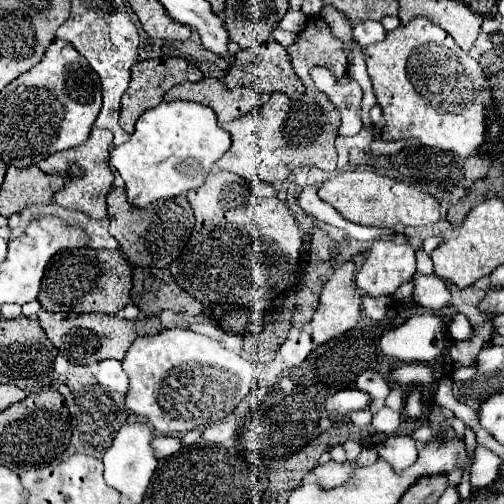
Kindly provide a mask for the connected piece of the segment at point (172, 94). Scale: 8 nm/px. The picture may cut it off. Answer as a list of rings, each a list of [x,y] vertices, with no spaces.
[[[203,78],[199,82],[181,82],[173,86],[165,100],[191,100],[215,110],[219,122],[229,122],[249,114],[261,106],[261,96],[253,88],[229,90],[217,78]]]

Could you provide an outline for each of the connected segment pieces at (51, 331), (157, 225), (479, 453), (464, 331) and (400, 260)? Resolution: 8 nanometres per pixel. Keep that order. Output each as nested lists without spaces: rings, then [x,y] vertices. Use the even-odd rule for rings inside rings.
[[[39,312],[39,324],[45,330],[47,338],[55,344],[60,353],[66,354],[75,364],[95,364],[105,359],[121,361],[127,348],[133,344],[137,336],[157,334],[163,330],[159,316],[145,316],[143,320],[119,320],[117,316],[89,312],[89,314],[73,314],[73,312]],[[73,349],[73,358],[71,356]]]
[[[111,188],[107,194],[107,208],[109,208],[109,232],[111,236],[121,244],[125,256],[135,266],[157,266],[157,268],[169,268],[169,264],[181,254],[185,248],[195,216],[187,202],[187,192],[173,196],[165,200],[155,200],[153,204],[145,208],[135,208],[127,202],[123,188]]]
[[[477,446],[474,452],[474,462],[471,466],[471,486],[473,488],[485,488],[497,478],[498,468],[503,460],[493,454],[485,446]]]
[[[457,314],[453,318],[453,322],[449,324],[449,334],[453,336],[453,340],[471,340],[473,336],[473,328],[467,322],[467,318],[463,314]]]
[[[375,240],[357,274],[357,286],[371,296],[393,294],[415,274],[417,258],[411,244]]]

